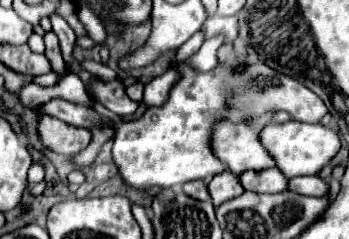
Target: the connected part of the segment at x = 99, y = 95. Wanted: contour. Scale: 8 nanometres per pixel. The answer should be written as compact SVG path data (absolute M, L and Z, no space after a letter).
M98 80L92 88L92 96L96 100L100 100L108 110L116 112L122 118L128 118L138 110L138 102L132 102L126 96L124 88L120 88L120 80L114 80L114 82L108 82L108 84Z

